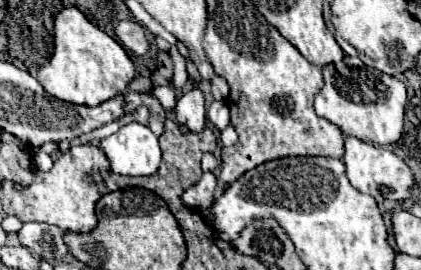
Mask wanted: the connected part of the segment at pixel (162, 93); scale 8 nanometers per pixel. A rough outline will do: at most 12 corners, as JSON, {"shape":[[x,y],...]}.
{"shape":[[156,86],[152,96],[166,110],[174,110],[176,94],[170,86]]}

